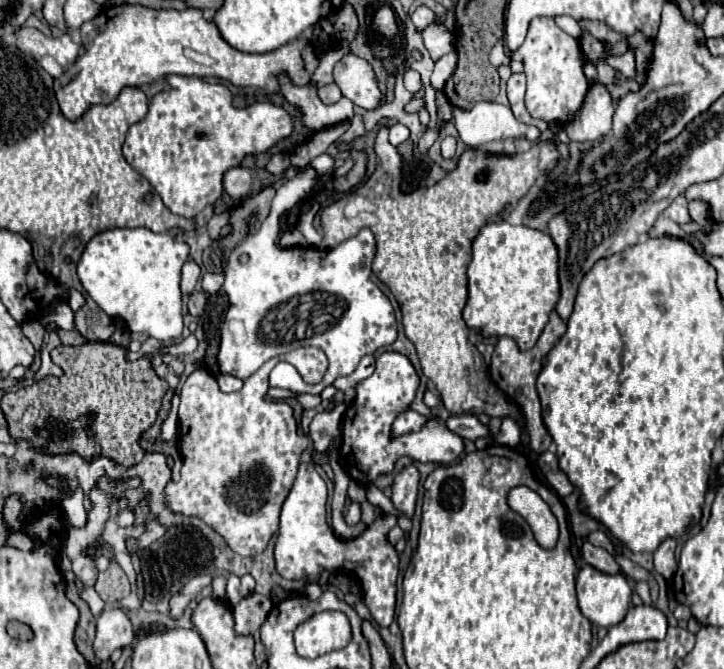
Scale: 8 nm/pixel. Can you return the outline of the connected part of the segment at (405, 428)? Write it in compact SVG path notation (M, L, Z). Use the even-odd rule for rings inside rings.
M409 408L401 414L397 414L397 418L393 422L391 438L397 438L401 434L409 434L409 432L417 432L417 430L421 430L421 426L425 426L425 422L429 422L429 416L423 416L423 414Z

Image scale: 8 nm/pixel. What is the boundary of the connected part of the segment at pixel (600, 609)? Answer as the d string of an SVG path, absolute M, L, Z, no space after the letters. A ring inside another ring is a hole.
M583 566L577 576L577 598L581 612L595 624L611 628L625 618L631 606L631 584L623 574L603 574Z

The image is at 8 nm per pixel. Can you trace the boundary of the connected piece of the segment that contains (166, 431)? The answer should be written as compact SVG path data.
M173 396L171 400L171 410L167 414L167 418L163 420L163 426L161 426L161 434L159 434L159 442L167 442L167 440L177 440L179 434L177 434L177 406L179 406L179 396Z

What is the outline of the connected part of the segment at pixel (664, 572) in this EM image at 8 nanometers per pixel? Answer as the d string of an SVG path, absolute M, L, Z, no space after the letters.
M667 538L653 554L655 558L655 570L665 578L665 580L671 580L673 574L677 572L677 560L673 556L675 552L675 540L673 538Z

